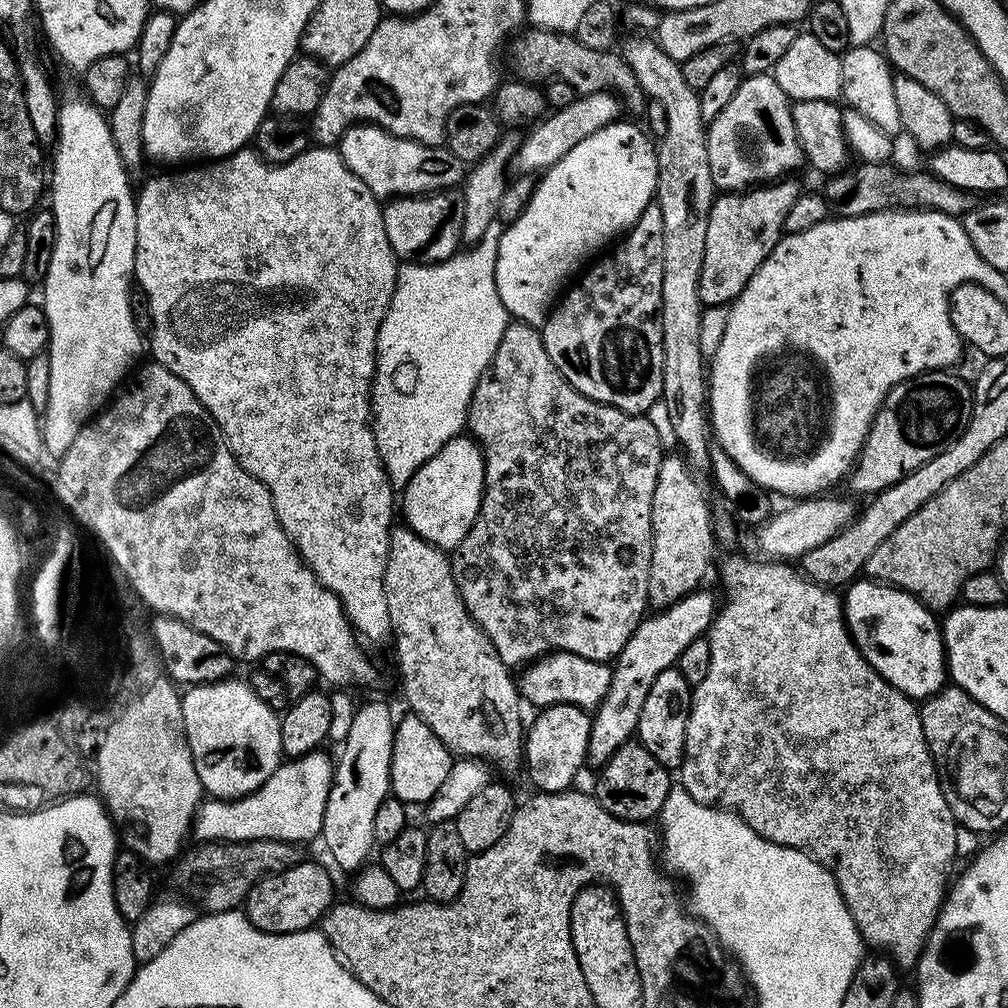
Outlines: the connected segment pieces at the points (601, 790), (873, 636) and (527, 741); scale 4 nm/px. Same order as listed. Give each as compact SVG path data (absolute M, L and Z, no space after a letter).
M629 742L618 746L618 750L614 750L614 754L606 763L599 765L596 776L596 789L594 795L599 804L602 805L610 814L614 814L614 818L619 820L635 820L637 822L652 822L659 817L662 806L666 802L666 794L670 794L670 790L674 787L674 780L670 777L669 769L662 766L662 762L658 762L658 758L654 758L654 754L650 754L650 750L646 750L638 742Z
M857 578L847 585L842 603L844 622L857 650L890 686L916 702L927 700L945 687L942 624L920 601L901 588L890 588L871 578Z
M551 704L535 713L536 721L529 723L524 737L523 763L528 763L528 776L533 789L542 792L566 792L573 787L580 767L588 759L588 739L592 716L573 704Z

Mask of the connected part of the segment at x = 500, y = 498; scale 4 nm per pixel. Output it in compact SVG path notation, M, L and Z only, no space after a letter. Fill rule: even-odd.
M519 322L509 323L508 328L502 334L502 342L498 342L498 350L494 354L492 363L489 364L486 371L480 376L480 381L474 386L474 394L472 395L470 406L468 407L468 423L466 428L470 433L471 439L479 444L480 453L484 455L484 493L482 494L482 502L478 510L478 518L474 518L474 526L470 526L466 538L462 538L460 545L451 553L450 559L452 561L452 573L454 574L454 586L458 586L458 594L466 606L470 618L484 631L486 638L490 638L490 642L494 646L498 658L502 658L502 662L510 670L527 666L531 664L533 660L539 660L540 657L546 656L550 652L569 652L570 654L578 654L582 658L590 658L591 660L603 660L605 662L615 661L616 655L622 650L622 646L626 646L626 642L630 642L630 636L634 634L635 628L639 626L641 620L645 618L650 608L648 602L650 554L652 553L652 519L650 518L650 506L654 502L654 486L658 482L660 463L662 463L666 455L666 449L660 445L658 430L654 430L654 426L649 422L647 415L623 412L614 406L599 404L596 400L591 400L583 396L583 394L560 373L558 366L554 366L554 362L550 362L550 354L546 354L543 335L541 335L533 325Z

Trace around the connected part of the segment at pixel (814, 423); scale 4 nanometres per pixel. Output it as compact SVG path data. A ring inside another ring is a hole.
M889 210L871 212L865 216L827 218L800 233L789 232L781 236L766 262L758 266L754 278L746 282L740 297L732 301L722 342L718 342L710 356L710 367L706 372L708 410L715 443L720 444L730 458L734 458L736 465L759 488L769 493L781 492L784 496L792 496L788 498L812 498L831 489L828 487L838 483L840 476L847 477L851 473L880 403L890 389L898 382L917 376L919 372L948 370L948 360L940 360L940 348L936 348L936 316L940 316L940 308L948 308L948 299L955 288L963 284L980 284L988 269L986 262L982 262L972 250L963 223L957 217L941 212Z

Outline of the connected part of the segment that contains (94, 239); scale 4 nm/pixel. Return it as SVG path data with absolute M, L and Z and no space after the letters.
M84 98L66 102L64 100L59 105L54 151L56 153L50 156L50 196L52 192L50 207L56 219L58 238L54 242L54 258L50 258L50 270L44 281L42 281L42 288L44 288L42 307L50 326L50 338L46 349L46 354L50 358L50 398L47 406L42 409L42 435L44 448L47 450L49 457L59 458L66 454L66 450L70 450L70 442L74 442L74 438L78 438L82 426L87 424L97 412L101 411L107 405L113 393L121 387L122 381L129 375L133 365L137 363L135 360L136 355L140 352L142 334L135 328L132 321L130 298L128 297L128 293L134 287L134 273L136 270L136 196L134 195L134 188L132 192L131 182L128 181L129 169L118 154L118 146L114 146L114 138L110 134L110 126L105 113Z

